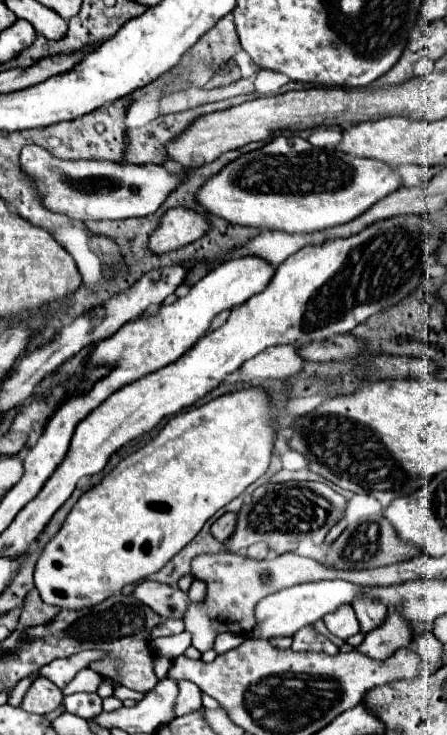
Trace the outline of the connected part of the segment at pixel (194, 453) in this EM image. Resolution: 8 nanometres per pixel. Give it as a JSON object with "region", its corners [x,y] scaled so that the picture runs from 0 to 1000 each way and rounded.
{"region":[[[544,529],[387,565],[342,600],[280,622],[163,687],[78,769],[78,799],[92,815],[132,829],[177,831],[213,826],[280,796],[324,790],[338,780],[365,774],[450,722],[468,703],[535,676],[597,641],[611,597],[606,548],[584,529]]]}

